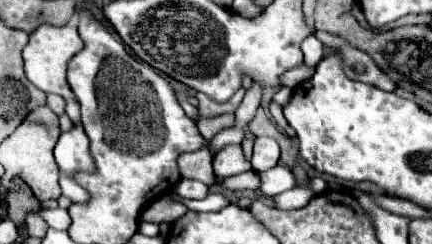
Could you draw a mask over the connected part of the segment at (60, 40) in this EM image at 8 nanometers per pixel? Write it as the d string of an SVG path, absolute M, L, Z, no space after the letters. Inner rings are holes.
M67 23L63 27L53 27L53 25L41 25L37 27L31 35L29 35L29 43L23 49L23 61L25 61L25 75L27 79L39 87L41 91L51 91L57 93L65 99L67 103L67 115L71 117L73 123L79 121L79 103L67 83L65 71L67 71L67 61L83 47L83 41L77 33L77 25L75 23Z

